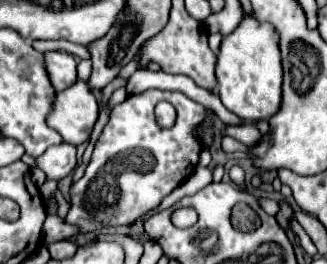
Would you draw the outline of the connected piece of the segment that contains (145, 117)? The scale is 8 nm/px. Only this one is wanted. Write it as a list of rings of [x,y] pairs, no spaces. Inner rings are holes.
[[[152,89],[116,105],[94,143],[86,173],[70,185],[72,207],[64,221],[76,225],[78,233],[94,233],[104,227],[132,225],[144,213],[156,209],[196,169],[202,141],[192,135],[192,127],[200,125],[204,117],[206,109],[180,91]],[[158,101],[170,101],[176,107],[178,117],[172,129],[162,129],[156,123],[154,107]]]

